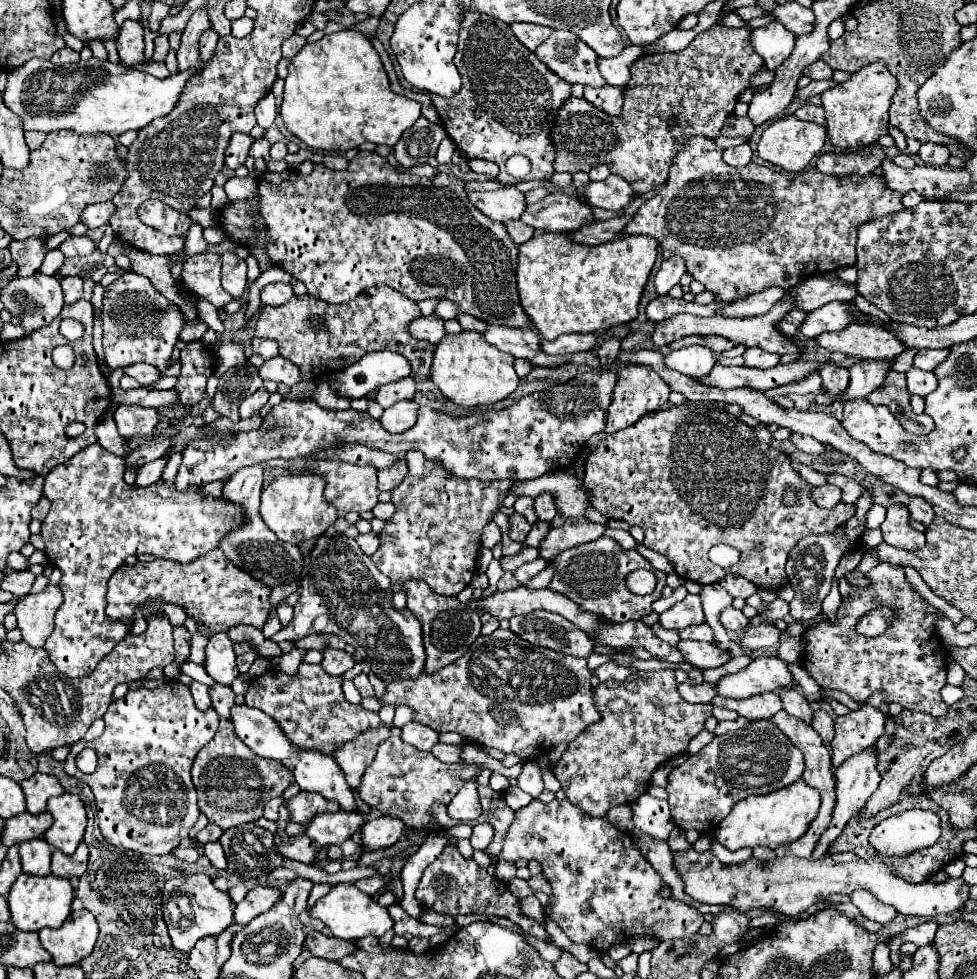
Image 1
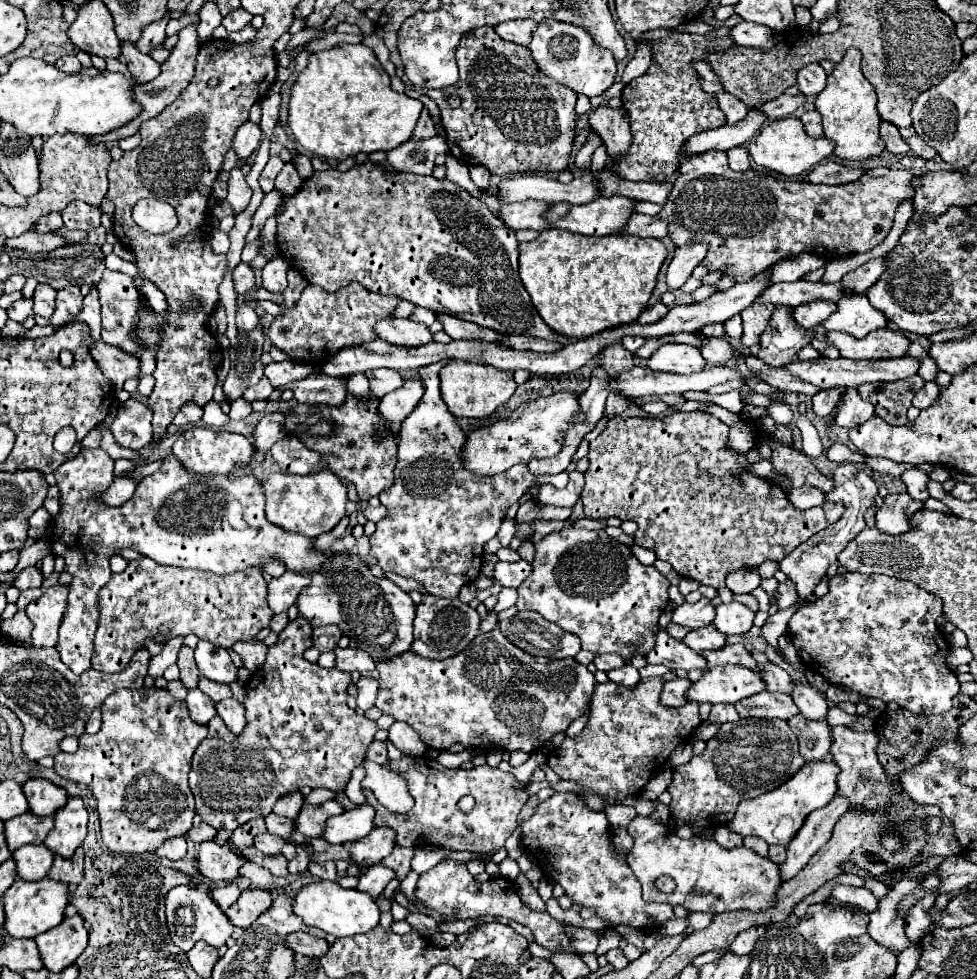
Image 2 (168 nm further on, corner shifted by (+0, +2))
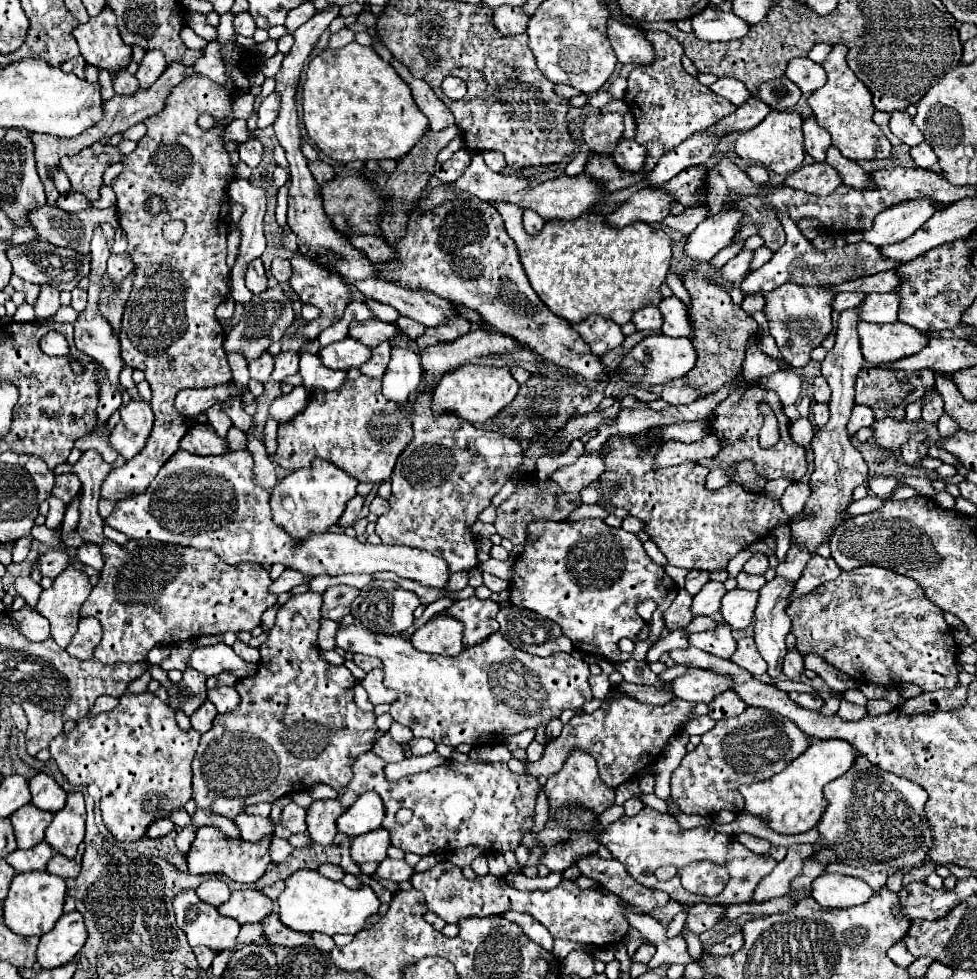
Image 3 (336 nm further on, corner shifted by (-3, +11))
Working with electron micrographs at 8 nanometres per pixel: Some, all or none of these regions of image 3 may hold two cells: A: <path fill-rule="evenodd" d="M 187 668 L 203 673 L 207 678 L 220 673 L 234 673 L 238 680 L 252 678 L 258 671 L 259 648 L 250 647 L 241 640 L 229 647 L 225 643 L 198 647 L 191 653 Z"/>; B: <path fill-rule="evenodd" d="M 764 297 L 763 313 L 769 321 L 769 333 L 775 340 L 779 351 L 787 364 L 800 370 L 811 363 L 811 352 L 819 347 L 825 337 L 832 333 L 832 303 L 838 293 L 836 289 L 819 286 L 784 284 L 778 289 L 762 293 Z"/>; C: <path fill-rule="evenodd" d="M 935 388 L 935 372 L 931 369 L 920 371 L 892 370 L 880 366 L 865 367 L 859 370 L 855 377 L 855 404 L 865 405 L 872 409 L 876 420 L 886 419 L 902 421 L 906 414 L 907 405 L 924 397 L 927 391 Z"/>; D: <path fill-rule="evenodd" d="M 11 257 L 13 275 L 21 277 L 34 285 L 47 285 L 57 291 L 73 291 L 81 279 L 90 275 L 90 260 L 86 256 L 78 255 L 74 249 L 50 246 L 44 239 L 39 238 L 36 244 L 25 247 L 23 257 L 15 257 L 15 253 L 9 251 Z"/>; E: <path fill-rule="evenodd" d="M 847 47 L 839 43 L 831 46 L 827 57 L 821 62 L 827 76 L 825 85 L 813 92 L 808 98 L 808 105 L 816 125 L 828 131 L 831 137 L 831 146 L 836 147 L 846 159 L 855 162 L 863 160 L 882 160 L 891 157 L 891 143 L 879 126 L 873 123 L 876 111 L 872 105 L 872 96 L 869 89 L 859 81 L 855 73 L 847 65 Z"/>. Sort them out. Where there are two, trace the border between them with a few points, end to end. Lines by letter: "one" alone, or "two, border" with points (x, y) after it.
A: two, border (232, 647), (243, 660), (257, 663)
B: one
C: one
D: one
E: one

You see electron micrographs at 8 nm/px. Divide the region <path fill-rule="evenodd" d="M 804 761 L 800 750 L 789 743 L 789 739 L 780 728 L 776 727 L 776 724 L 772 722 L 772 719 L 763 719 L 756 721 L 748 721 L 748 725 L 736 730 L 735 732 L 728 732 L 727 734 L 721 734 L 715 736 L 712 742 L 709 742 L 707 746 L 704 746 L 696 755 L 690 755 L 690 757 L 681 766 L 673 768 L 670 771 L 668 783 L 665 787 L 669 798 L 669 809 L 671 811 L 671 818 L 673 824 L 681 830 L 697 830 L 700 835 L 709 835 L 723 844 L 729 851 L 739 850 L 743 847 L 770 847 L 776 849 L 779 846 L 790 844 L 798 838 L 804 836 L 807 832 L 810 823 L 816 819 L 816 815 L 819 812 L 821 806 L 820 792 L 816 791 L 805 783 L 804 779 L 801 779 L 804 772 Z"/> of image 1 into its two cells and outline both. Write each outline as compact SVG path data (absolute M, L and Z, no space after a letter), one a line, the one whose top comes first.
M772 719L748 721L748 725L736 730L715 736L712 742L704 746L696 755L690 757L681 766L670 771L665 787L669 798L669 809L673 824L681 830L697 830L700 835L714 836L716 828L727 818L734 805L752 795L764 795L788 787L801 780L804 772L804 761L800 750L789 743L789 739Z
M804 779L770 794L752 795L741 800L716 828L713 838L729 851L743 847L770 847L790 844L804 836L810 823L816 819L821 806L820 792L805 783Z

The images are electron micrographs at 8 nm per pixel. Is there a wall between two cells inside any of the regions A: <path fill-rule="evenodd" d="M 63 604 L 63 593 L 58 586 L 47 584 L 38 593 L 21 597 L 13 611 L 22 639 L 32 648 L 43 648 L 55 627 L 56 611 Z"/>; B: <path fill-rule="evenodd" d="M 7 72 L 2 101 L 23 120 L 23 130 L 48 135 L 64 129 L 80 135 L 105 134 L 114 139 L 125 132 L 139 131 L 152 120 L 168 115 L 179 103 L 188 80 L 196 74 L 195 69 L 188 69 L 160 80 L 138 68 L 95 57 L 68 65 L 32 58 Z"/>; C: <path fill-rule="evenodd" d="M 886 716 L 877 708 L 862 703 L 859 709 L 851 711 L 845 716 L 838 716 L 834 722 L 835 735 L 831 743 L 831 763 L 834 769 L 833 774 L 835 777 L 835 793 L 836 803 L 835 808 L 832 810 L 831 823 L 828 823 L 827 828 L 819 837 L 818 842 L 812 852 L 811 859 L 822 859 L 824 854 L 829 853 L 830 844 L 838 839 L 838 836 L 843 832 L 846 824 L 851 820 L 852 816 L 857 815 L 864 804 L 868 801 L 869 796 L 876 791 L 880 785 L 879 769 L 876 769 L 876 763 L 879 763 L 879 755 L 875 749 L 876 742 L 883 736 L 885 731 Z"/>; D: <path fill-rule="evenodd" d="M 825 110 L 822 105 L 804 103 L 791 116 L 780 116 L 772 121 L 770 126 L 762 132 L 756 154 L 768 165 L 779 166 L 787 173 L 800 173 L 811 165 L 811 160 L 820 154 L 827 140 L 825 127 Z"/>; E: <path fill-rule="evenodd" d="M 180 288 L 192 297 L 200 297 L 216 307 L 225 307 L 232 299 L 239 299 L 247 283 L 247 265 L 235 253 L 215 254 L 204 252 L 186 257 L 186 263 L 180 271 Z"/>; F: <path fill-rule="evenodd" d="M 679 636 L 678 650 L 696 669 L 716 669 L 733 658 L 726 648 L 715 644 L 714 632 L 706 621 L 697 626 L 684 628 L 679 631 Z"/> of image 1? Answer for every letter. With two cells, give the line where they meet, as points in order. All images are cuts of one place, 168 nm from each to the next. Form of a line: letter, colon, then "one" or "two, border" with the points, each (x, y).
A: one
B: one
C: two, border (874, 747), (848, 757), (834, 769)
D: two, border (792, 115), (802, 120), (824, 125)
E: two, border (221, 255), (220, 282), (233, 298)
F: two, border (680, 639), (693, 639), (714, 643)

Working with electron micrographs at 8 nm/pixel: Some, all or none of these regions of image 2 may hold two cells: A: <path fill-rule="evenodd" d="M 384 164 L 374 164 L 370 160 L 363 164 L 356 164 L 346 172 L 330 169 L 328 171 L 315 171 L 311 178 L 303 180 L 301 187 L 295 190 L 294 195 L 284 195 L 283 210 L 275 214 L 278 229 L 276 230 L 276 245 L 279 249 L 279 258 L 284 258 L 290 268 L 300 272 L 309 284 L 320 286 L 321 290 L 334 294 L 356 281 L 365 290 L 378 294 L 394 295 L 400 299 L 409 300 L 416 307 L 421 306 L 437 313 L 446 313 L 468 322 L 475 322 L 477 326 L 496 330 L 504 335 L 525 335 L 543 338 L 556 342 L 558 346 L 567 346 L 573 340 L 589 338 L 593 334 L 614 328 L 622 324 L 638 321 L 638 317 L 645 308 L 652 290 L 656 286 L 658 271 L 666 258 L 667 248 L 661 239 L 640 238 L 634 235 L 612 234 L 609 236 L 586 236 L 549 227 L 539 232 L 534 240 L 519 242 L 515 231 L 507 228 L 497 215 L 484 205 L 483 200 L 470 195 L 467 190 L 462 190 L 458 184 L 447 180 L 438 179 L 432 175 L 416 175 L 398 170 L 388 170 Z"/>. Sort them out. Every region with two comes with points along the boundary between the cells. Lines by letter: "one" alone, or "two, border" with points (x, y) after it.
A: two, border (519, 243), (518, 275), (530, 298), (531, 304), (539, 316), (552, 329), (571, 340)

